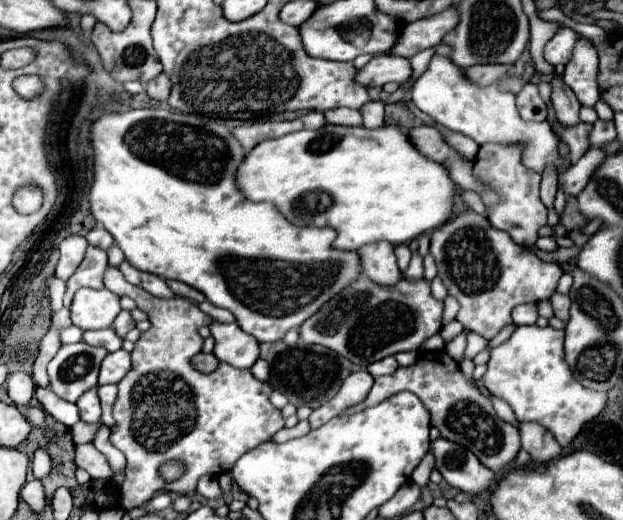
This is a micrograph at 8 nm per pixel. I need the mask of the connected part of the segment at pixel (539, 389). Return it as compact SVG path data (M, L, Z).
M517 327L505 343L491 349L483 383L495 397L509 403L521 423L541 423L563 447L567 447L583 425L593 421L607 403L605 391L591 391L581 383L575 383L575 377L563 359L563 331L551 327Z

